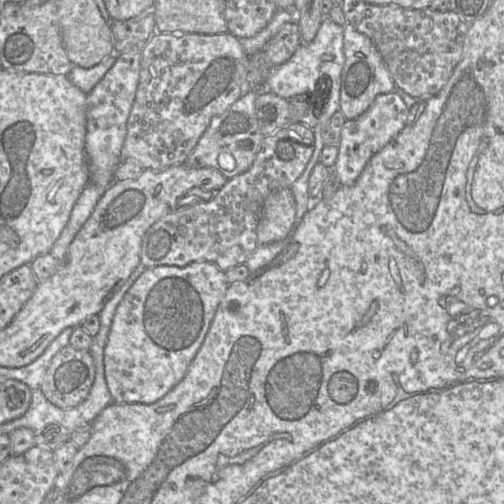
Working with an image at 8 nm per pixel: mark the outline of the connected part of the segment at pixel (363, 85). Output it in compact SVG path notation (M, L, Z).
M349 23L343 27L345 63L341 73L340 111L347 120L351 120L364 113L377 95L393 92L395 82L371 39Z

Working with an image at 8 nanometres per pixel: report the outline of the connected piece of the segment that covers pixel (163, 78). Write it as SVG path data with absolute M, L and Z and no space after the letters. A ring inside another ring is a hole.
M156 32L142 49L139 84L122 147L123 161L136 162L143 169L164 169L183 164L211 120L223 114L242 96L248 64L249 55L239 39L229 32L212 35Z

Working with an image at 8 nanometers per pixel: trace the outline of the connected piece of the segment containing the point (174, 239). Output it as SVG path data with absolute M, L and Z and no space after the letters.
M292 122L265 136L247 171L227 180L210 200L168 213L145 232L141 246L141 263L146 268L162 265L184 267L192 262L204 261L223 272L244 264L258 247L257 226L265 199L274 191L290 188L303 173L313 151L313 129L299 122Z

